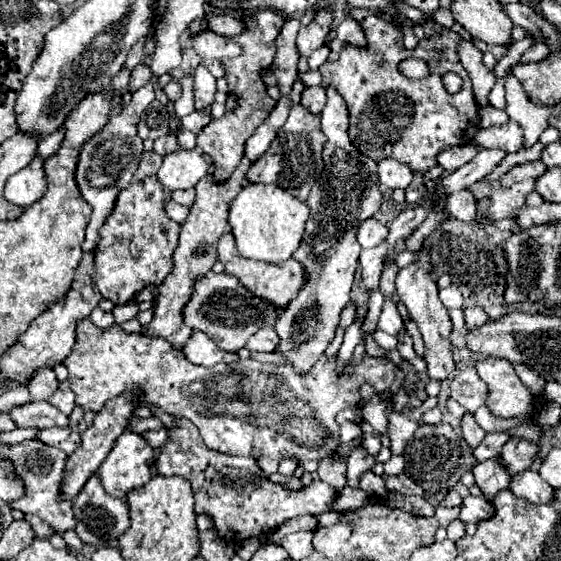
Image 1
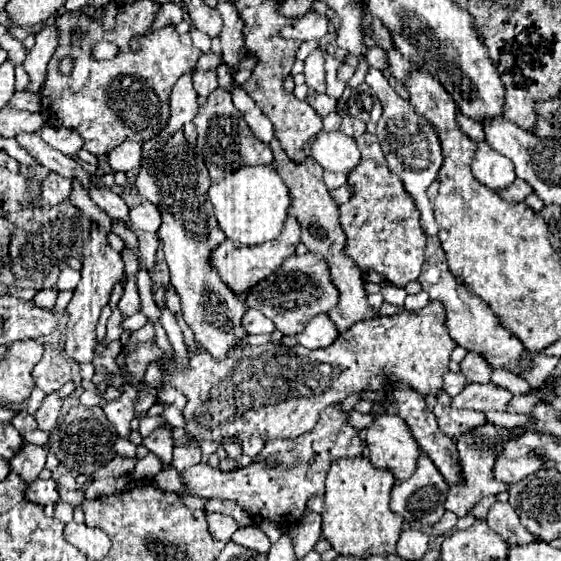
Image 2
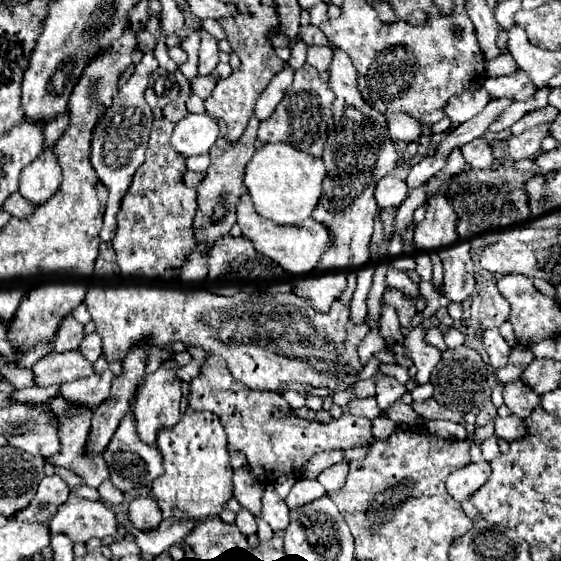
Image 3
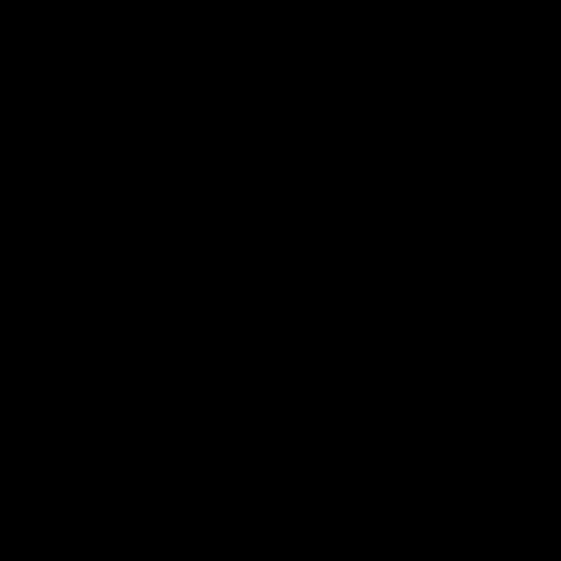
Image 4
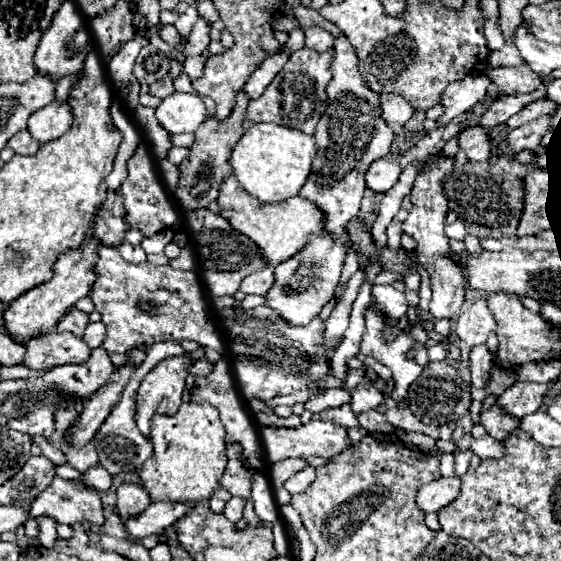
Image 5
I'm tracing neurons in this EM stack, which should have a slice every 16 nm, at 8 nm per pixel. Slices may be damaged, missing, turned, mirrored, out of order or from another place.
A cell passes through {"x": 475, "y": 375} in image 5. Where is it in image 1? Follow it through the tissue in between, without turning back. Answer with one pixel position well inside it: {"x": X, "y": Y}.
{"x": 474, "y": 434}

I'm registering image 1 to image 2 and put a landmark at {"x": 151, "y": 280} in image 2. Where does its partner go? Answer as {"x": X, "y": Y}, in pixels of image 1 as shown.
{"x": 368, "y": 297}

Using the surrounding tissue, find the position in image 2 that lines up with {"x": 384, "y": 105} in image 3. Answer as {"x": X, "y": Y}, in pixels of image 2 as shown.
{"x": 144, "y": 132}

